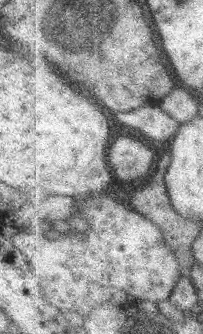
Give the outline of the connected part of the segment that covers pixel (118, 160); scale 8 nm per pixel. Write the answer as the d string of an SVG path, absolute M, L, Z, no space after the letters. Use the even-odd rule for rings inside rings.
M122 135L110 147L110 161L119 179L140 181L150 175L156 153L141 138Z

